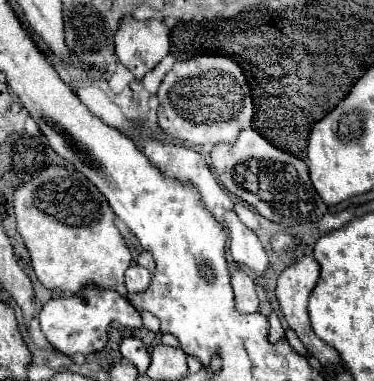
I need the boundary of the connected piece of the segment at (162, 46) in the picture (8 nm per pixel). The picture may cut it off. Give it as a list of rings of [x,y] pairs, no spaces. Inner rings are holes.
[[[132,16],[122,18],[114,34],[118,60],[142,80],[168,52],[170,52],[170,28],[162,20],[136,20]]]

